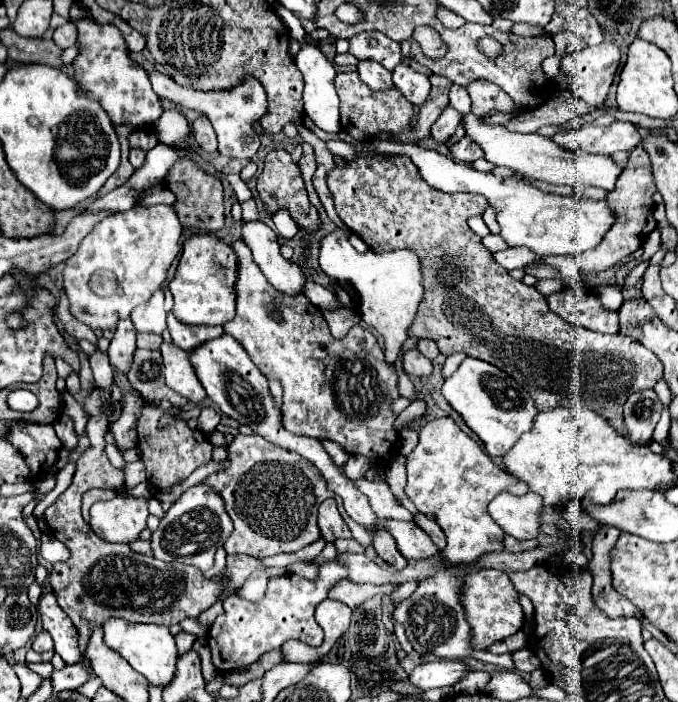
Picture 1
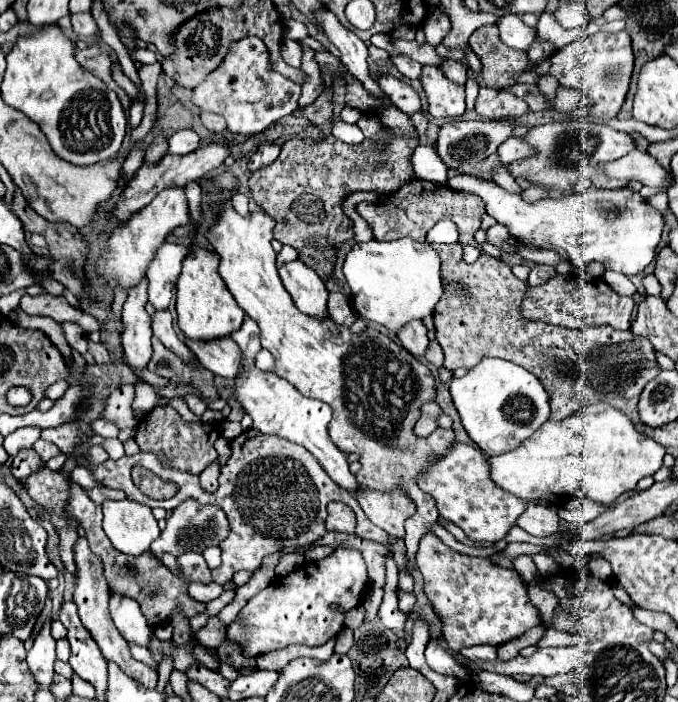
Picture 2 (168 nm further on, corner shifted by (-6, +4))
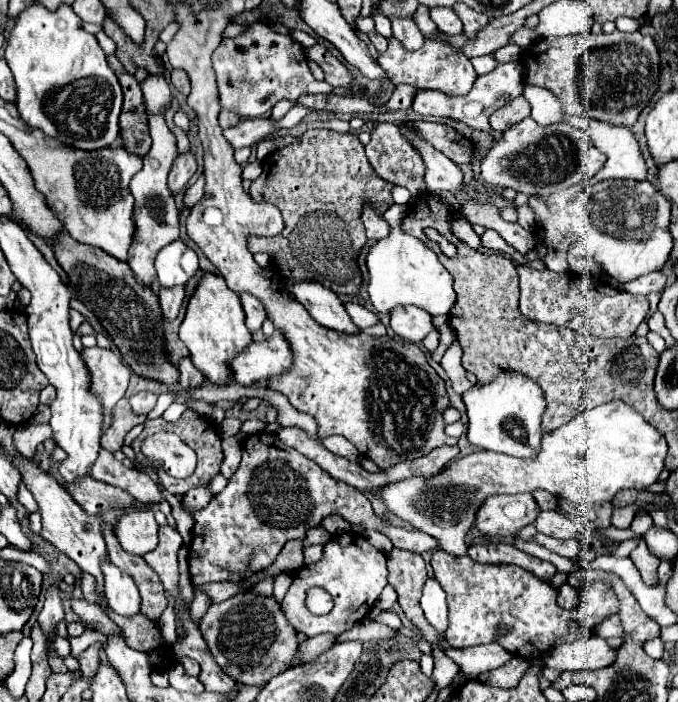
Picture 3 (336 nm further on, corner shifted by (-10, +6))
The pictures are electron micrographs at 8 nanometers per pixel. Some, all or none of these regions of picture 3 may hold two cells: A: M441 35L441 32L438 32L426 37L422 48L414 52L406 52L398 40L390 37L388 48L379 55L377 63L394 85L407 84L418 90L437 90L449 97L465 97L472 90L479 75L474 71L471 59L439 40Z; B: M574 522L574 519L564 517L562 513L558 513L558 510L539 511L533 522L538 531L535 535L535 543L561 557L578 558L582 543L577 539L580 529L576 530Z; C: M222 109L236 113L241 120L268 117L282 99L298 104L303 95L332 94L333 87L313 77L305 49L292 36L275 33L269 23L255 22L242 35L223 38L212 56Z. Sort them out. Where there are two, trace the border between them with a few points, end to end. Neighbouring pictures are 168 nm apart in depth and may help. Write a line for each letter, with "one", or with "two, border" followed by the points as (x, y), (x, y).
A: one
B: two, border (538, 532), (562, 539), (576, 538)
C: one

